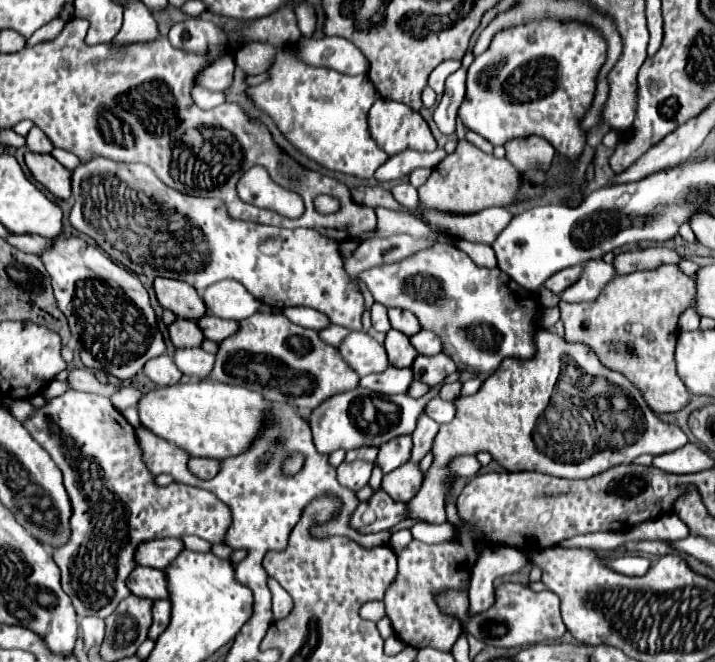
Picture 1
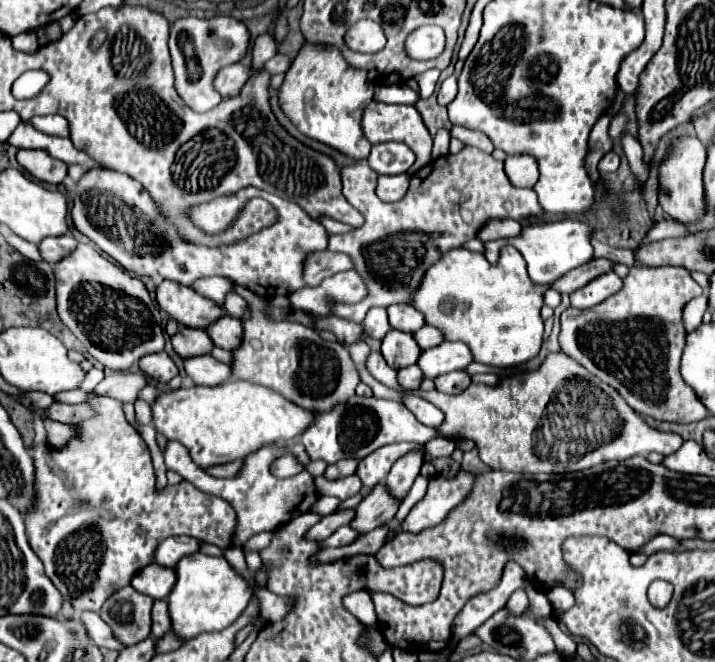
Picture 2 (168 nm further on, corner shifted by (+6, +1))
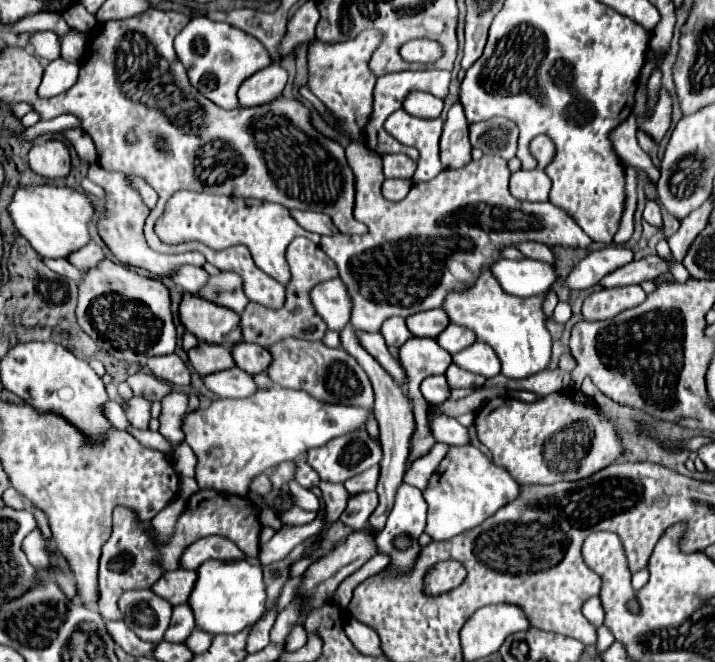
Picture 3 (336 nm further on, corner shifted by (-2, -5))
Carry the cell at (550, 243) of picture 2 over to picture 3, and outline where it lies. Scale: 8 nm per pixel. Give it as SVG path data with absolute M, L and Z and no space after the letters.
M529 258L515 262L499 260L495 266L491 266L491 272L503 292L519 298L543 294L557 278L555 268Z

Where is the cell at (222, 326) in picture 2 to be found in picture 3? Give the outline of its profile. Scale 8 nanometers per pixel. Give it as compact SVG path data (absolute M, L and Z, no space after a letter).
M239 342L233 346L233 358L235 358L235 364L251 376L267 372L267 368L273 362L271 354L265 348L259 348L257 344L247 344L247 342Z

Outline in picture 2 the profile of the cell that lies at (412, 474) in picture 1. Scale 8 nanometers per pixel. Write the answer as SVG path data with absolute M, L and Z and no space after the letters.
M377 484L359 502L359 506L355 510L357 516L351 526L355 530L359 530L361 534L367 534L381 524L391 522L397 508L399 508L399 500L391 496L391 492L387 490L385 484Z

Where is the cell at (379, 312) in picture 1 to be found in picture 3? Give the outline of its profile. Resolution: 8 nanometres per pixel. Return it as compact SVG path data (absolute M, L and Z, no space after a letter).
M397 316L391 318L391 320L387 320L387 322L383 324L381 334L383 334L387 346L395 346L395 348L401 348L401 346L413 336L413 334L409 332L405 320L403 320L403 318L397 318Z

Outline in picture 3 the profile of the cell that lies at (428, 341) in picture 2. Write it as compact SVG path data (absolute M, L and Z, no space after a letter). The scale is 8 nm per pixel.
M449 324L447 332L443 332L443 336L437 336L439 346L451 354L457 354L457 352L469 348L471 344L475 344L475 340L477 340L475 332L465 326L459 326L459 324Z

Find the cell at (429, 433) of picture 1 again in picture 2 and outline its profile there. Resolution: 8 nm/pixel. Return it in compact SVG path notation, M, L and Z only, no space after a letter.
M421 444L419 448L421 448L421 450L411 450L411 452L405 454L403 458L399 458L399 460L393 464L393 468L391 468L391 472L389 472L387 480L385 480L387 488L391 490L391 494L393 494L395 498L399 498L399 500L405 498L405 494L409 492L413 480L417 478L419 470L421 470L421 466L423 466L425 446Z

